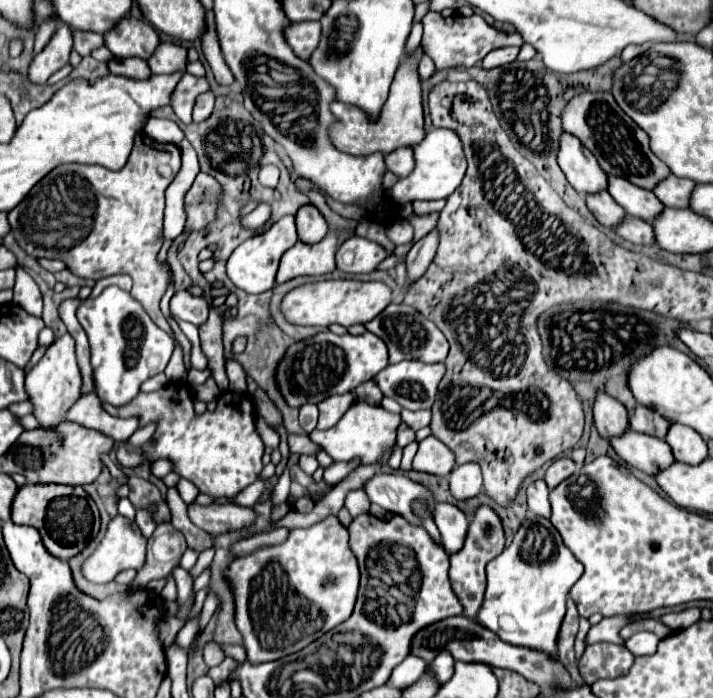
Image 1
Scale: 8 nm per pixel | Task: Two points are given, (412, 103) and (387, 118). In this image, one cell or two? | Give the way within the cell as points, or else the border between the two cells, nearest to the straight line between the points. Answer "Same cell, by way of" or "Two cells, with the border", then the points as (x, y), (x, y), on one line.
Same cell, by way of (411, 99)

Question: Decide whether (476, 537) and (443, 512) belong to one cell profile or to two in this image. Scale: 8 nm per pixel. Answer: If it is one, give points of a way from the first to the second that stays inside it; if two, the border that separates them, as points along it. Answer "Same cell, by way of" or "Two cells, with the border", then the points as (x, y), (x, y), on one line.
Two cells, with the border (450, 555), (454, 554), (456, 551), (459, 551), (462, 548), (463, 542), (466, 538), (470, 518)

